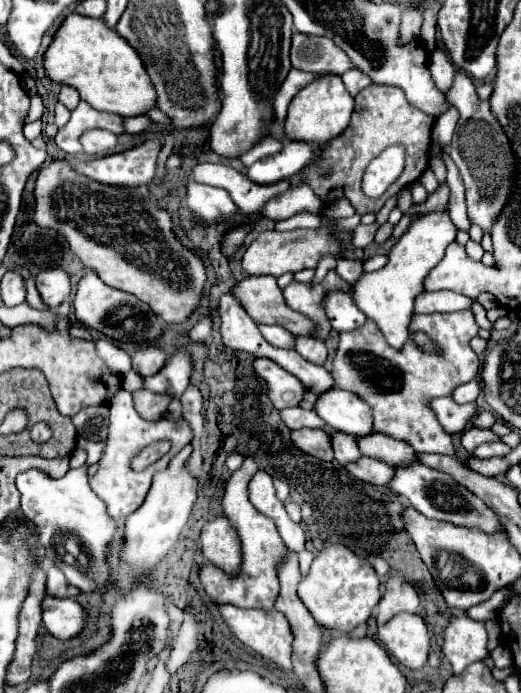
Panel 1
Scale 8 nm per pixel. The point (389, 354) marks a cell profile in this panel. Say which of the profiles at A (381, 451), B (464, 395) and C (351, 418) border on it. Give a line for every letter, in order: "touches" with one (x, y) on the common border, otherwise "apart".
A: touches (397, 439)
B: touches (461, 384)
C: touches (362, 400)

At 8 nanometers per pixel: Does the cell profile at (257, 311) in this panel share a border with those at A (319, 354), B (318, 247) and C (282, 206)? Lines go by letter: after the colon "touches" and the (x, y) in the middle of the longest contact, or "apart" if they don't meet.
A: touches (302, 334)
B: touches (262, 274)
C: apart

